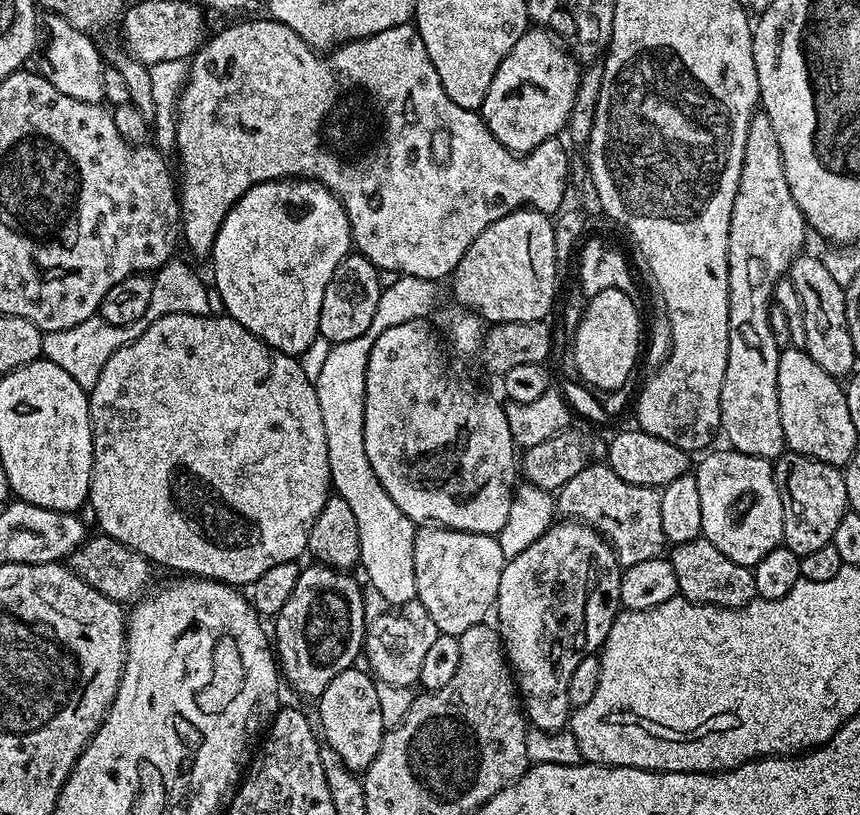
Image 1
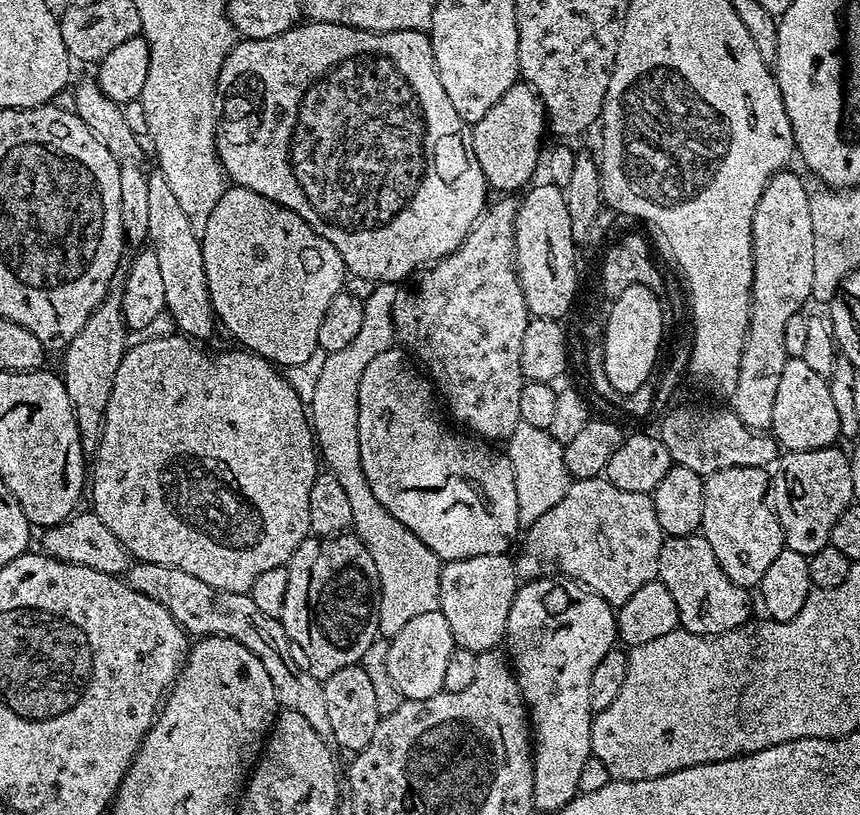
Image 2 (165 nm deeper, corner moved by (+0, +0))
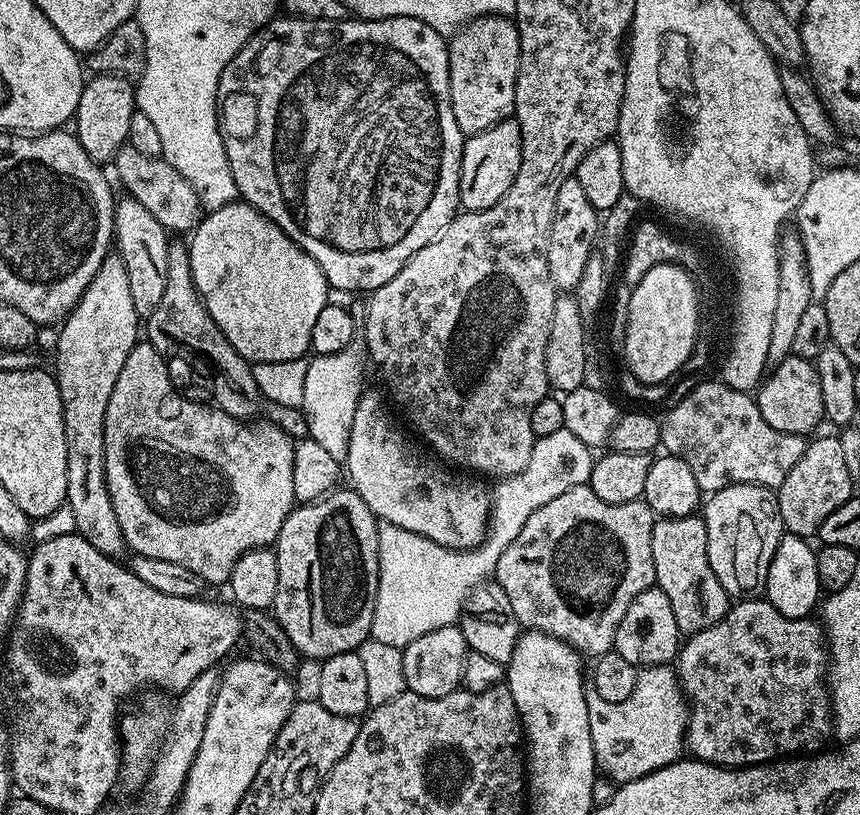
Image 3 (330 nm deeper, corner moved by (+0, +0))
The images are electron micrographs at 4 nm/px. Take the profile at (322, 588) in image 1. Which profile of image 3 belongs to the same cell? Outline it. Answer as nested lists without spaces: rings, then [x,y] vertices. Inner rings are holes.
[[[348,486],[333,488],[321,500],[311,500],[309,504],[297,503],[292,513],[286,518],[286,522],[282,522],[282,530],[278,534],[274,545],[274,551],[278,558],[278,594],[274,598],[271,611],[274,613],[276,623],[287,634],[288,641],[292,643],[292,647],[296,649],[301,657],[309,656],[310,659],[316,660],[315,662],[323,662],[338,654],[357,651],[362,641],[371,637],[372,623],[374,622],[374,606],[376,605],[378,582],[380,581],[377,523],[376,515],[372,513],[370,506],[366,506],[366,502],[362,502],[359,494]]]

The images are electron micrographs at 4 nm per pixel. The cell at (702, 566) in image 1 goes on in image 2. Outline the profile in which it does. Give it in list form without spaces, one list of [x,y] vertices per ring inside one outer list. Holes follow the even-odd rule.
[[[704,535],[667,537],[658,554],[656,576],[666,586],[666,590],[670,590],[674,606],[678,606],[679,627],[683,631],[699,636],[721,636],[724,632],[732,632],[749,623],[749,589],[726,578]]]

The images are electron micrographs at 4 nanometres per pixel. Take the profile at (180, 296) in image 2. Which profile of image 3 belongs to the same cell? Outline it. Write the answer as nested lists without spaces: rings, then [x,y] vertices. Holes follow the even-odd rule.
[[[169,243],[166,254],[166,286],[162,302],[158,302],[154,314],[146,317],[146,340],[165,358],[177,356],[180,360],[197,364],[212,387],[211,399],[223,412],[241,422],[253,419],[251,416],[262,405],[262,397],[255,384],[252,364],[244,360],[242,354],[234,350],[234,346],[230,346],[226,334],[218,330],[214,318],[210,318],[206,306],[200,301],[194,278],[190,274],[187,243]]]

